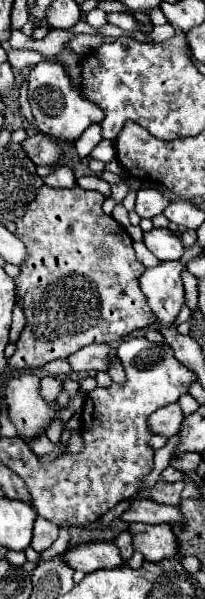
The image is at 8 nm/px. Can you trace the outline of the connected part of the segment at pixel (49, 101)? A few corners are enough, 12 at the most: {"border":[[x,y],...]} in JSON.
{"border":[[63,65],[31,69],[31,111],[43,133],[73,143],[103,119]]}

